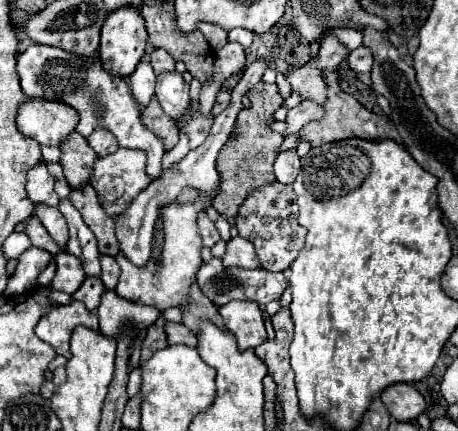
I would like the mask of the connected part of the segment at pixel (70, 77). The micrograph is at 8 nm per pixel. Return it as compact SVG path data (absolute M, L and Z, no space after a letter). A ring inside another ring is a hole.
M30 45L24 53L18 55L18 75L22 91L28 99L54 99L74 107L80 115L80 133L88 137L96 127L108 129L116 135L118 143L128 149L144 149L148 153L148 175L158 179L162 175L162 155L164 145L160 137L154 137L146 125L142 125L140 107L130 93L130 87L124 77L110 75L98 57L82 57L70 51L58 51L58 47ZM96 101L96 103L94 103Z

